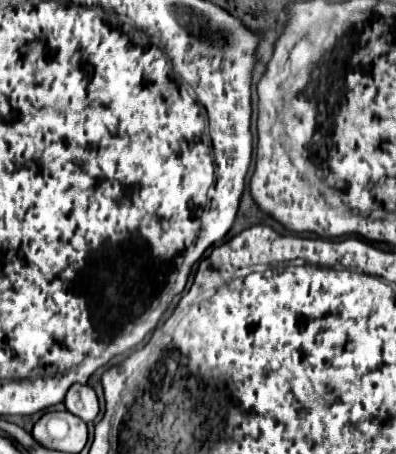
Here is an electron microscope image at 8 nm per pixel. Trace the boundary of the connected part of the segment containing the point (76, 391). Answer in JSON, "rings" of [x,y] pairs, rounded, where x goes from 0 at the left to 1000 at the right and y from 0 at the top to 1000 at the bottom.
{"rings":[[[184,846],[164,872],[164,894],[179,912],[199,916],[210,930],[235,930],[240,916],[250,912],[250,885],[245,885],[245,868],[235,855],[225,850],[205,850],[205,846]]]}

